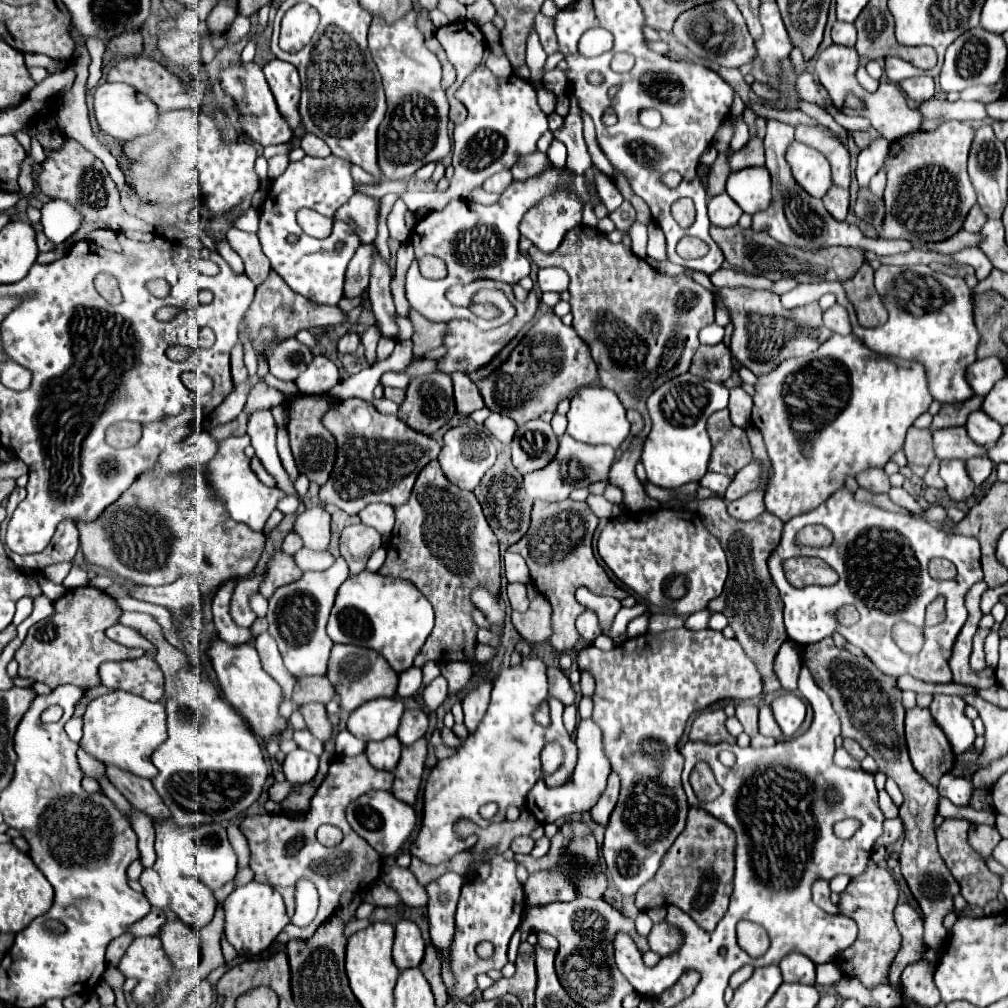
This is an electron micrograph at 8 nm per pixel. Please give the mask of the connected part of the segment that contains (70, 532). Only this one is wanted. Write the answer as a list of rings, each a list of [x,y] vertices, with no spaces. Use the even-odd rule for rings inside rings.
[[[62,521],[60,527],[58,527],[58,533],[56,533],[56,541],[52,541],[52,545],[48,545],[42,553],[38,553],[38,555],[16,555],[8,549],[6,555],[22,569],[40,571],[40,569],[44,569],[48,565],[54,565],[54,563],[72,561],[76,551],[78,551],[76,523]]]

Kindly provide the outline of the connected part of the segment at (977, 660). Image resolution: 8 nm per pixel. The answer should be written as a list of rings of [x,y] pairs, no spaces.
[[[978,629],[974,635],[974,649],[972,649],[972,657],[970,657],[970,665],[972,669],[986,669],[986,661],[984,661],[984,639],[990,631],[988,629]]]

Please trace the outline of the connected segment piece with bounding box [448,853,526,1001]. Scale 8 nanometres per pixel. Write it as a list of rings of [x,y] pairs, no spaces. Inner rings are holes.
[[[500,853],[490,857],[492,873],[486,881],[466,881],[456,909],[456,933],[450,943],[450,971],[454,975],[454,987],[448,993],[450,1001],[462,1001],[472,991],[476,991],[476,975],[488,973],[490,969],[502,969],[508,963],[508,943],[520,925],[524,913],[524,889],[516,879],[516,861],[506,861]],[[480,941],[490,941],[494,945],[494,955],[490,959],[480,959],[476,955],[476,945]]]

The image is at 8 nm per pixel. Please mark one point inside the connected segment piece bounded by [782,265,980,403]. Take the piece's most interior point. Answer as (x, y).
(930, 320)

